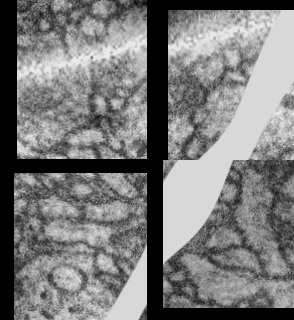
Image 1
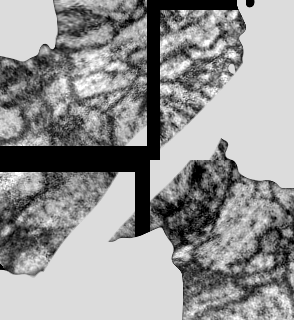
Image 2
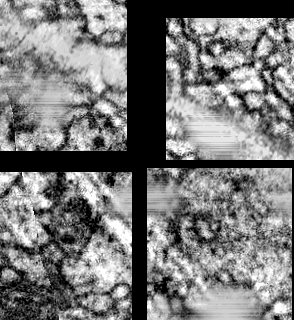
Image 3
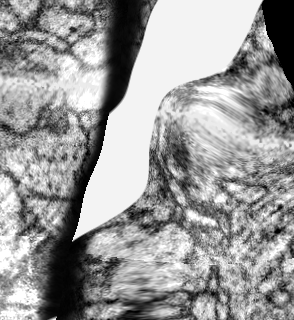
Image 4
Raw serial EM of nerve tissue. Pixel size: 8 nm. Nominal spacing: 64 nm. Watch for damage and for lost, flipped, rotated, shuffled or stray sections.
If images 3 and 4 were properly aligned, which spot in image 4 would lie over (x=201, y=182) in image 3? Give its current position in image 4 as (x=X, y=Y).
(x=199, y=190)

